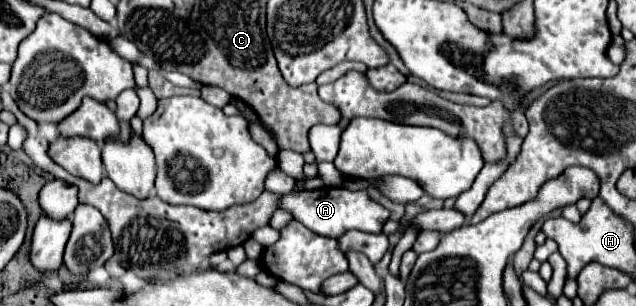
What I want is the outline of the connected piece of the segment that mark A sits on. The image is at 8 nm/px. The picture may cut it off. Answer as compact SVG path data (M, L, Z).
M320 188L320 190L300 190L290 192L282 198L280 208L292 212L294 220L302 222L306 228L310 228L316 234L328 236L328 238L340 238L348 230L360 230L360 232L374 232L378 234L382 230L382 224L388 220L390 212L374 202L366 190L348 190L348 188Z

